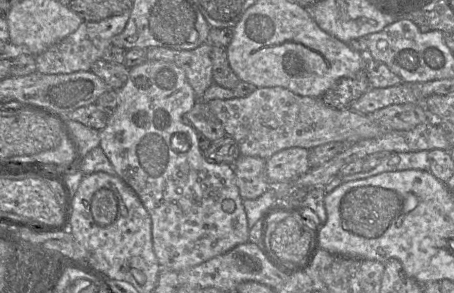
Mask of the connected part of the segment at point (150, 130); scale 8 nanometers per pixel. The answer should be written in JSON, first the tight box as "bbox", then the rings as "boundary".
{"bbox":[100,60,249,271],"boundary":[[[147,60],[130,69],[125,84],[117,90],[118,105],[115,112],[109,116],[108,123],[100,131],[100,146],[117,172],[117,176],[124,180],[139,196],[151,217],[152,241],[155,255],[161,268],[181,271],[199,265],[215,256],[226,253],[239,244],[249,241],[249,227],[243,200],[236,182],[236,175],[232,165],[213,163],[206,159],[200,148],[200,134],[184,119],[196,103],[196,95],[188,83],[183,69],[172,62],[162,60]]]}

